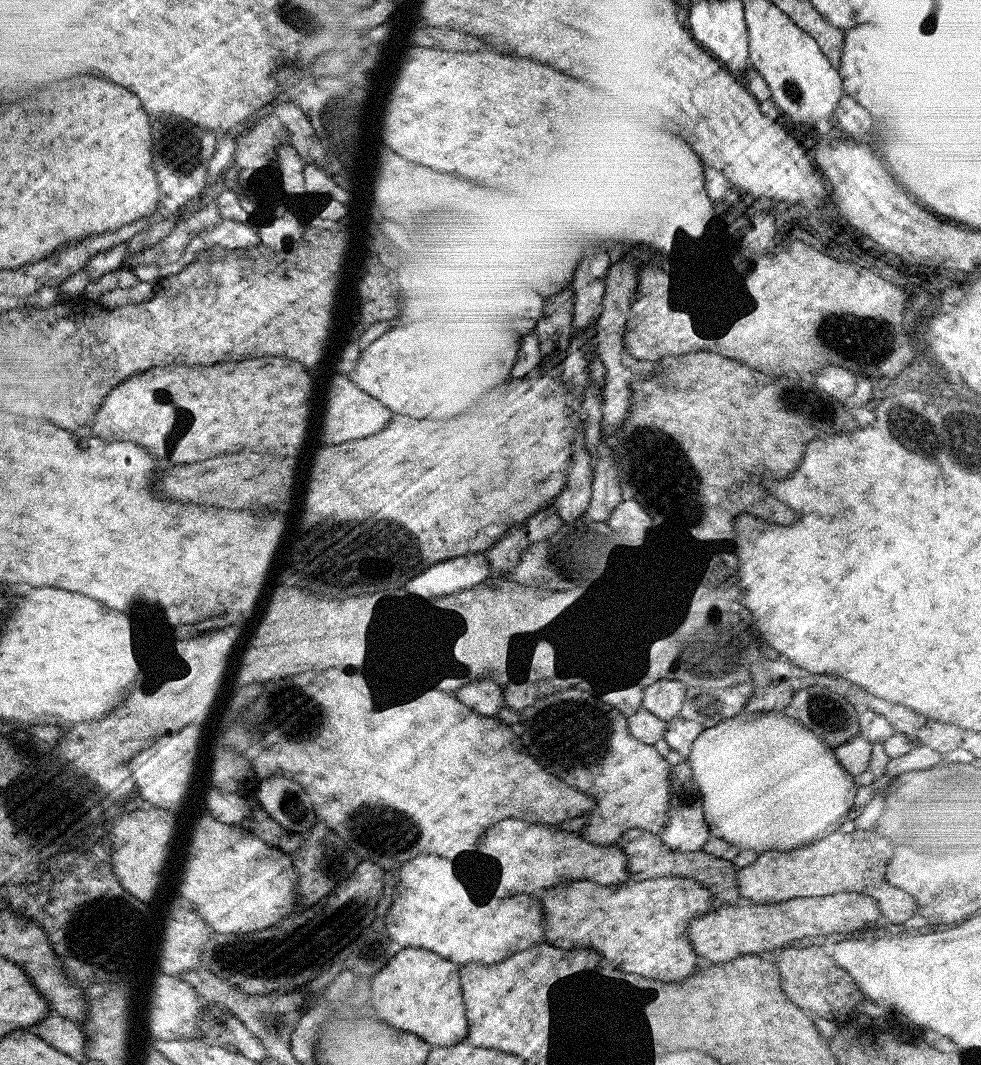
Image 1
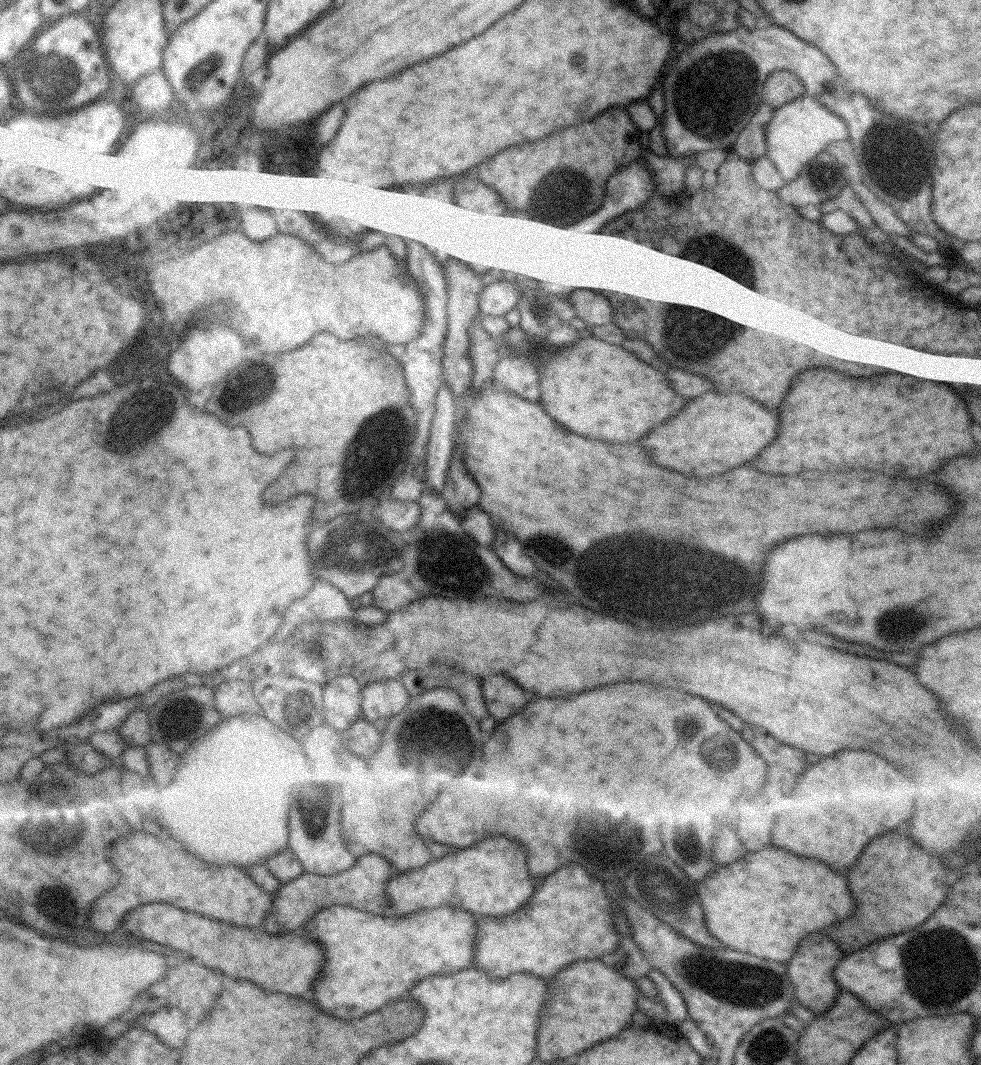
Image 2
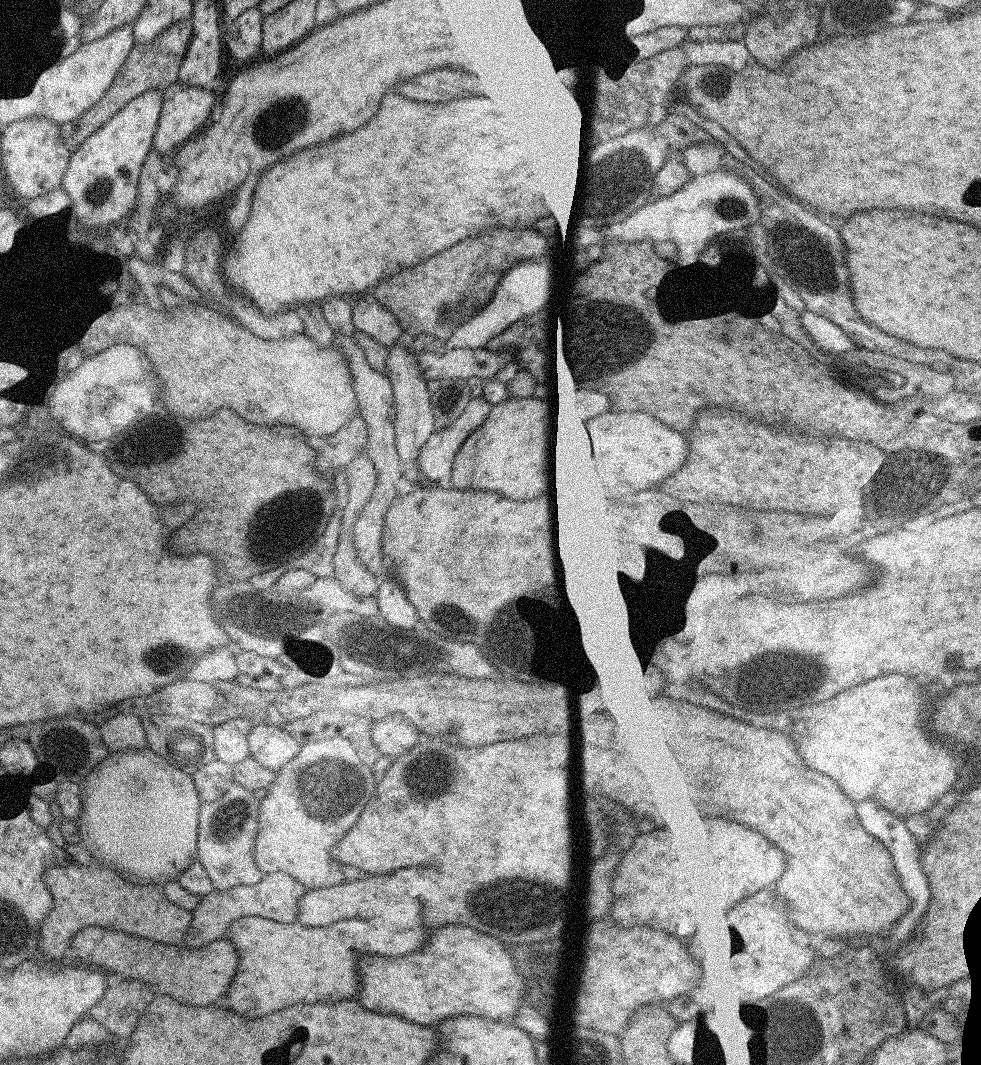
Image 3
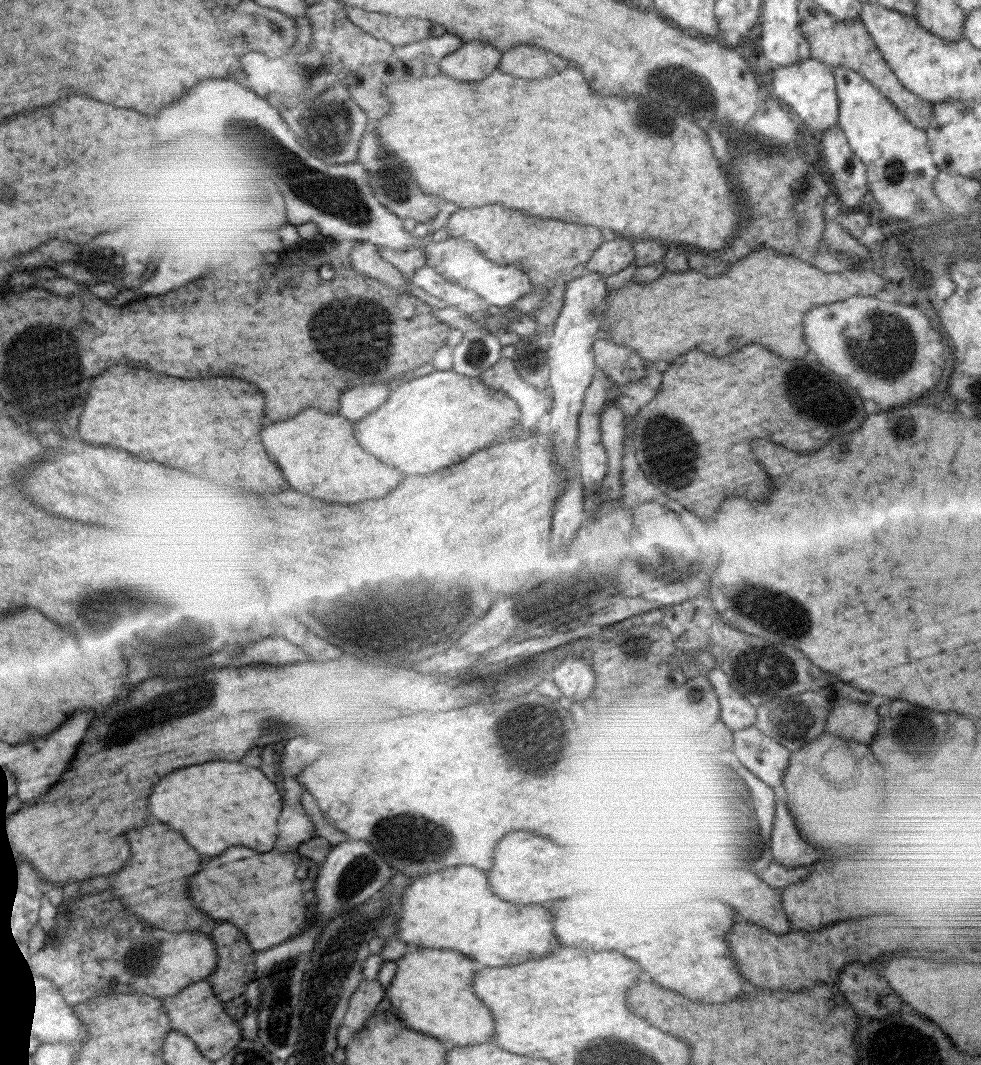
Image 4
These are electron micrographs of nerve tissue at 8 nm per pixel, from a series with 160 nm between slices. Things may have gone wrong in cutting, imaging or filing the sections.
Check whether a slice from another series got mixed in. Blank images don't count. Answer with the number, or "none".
none

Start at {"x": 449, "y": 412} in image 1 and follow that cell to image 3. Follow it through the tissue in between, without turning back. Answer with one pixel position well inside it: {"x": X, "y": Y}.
{"x": 531, "y": 448}

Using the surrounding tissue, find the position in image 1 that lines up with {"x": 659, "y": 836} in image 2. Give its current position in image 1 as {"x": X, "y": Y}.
{"x": 313, "y": 822}

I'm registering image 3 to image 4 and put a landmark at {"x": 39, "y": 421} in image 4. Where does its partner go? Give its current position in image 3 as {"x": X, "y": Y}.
{"x": 915, "y": 519}

